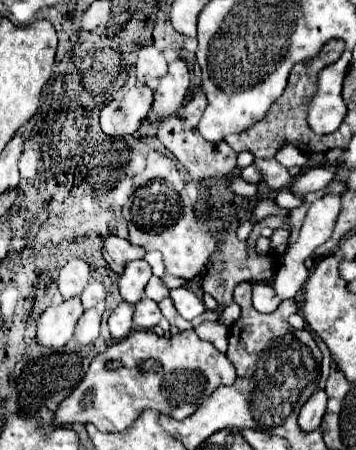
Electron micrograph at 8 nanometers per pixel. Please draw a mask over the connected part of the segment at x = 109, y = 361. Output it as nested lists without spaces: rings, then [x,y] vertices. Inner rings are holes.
[[[135,330],[91,360],[81,384],[61,402],[55,422],[43,428],[51,430],[73,422],[91,422],[101,432],[123,432],[147,408],[183,420],[219,386],[231,386],[235,378],[235,368],[227,356],[211,342],[201,340],[195,330],[185,330],[171,338],[161,338],[151,330]],[[163,386],[167,386],[167,396]]]

